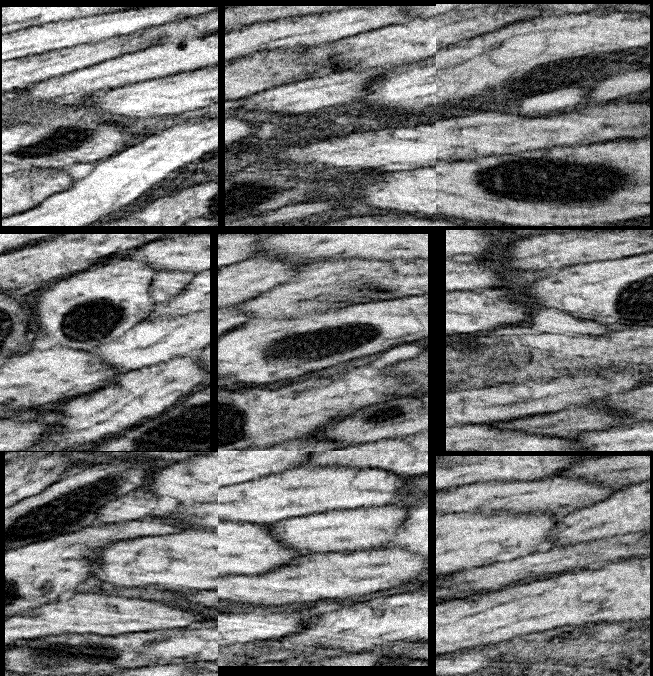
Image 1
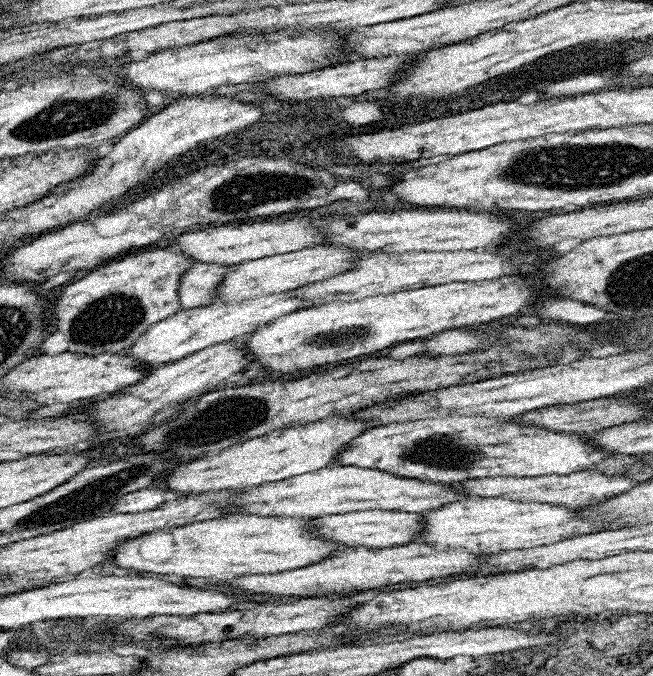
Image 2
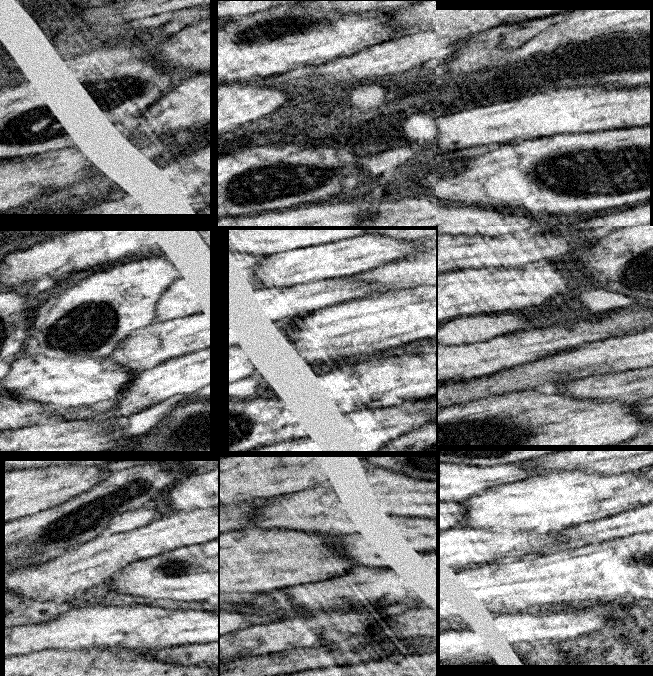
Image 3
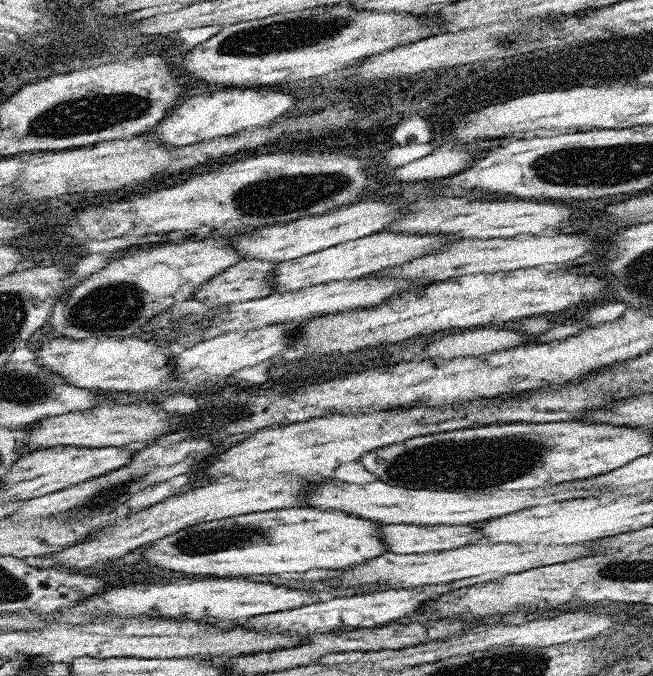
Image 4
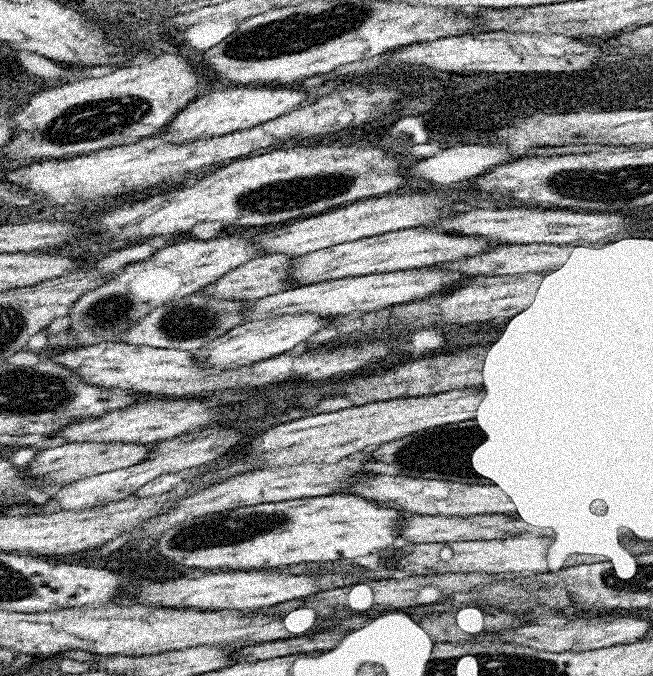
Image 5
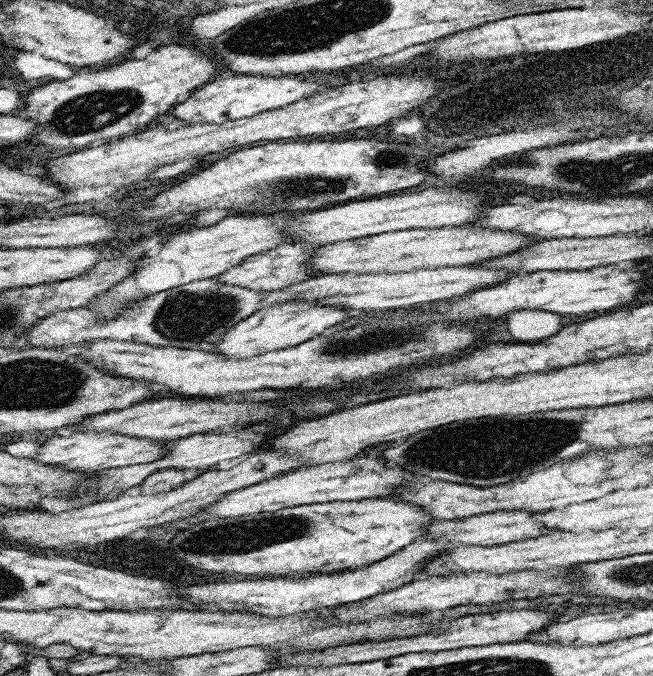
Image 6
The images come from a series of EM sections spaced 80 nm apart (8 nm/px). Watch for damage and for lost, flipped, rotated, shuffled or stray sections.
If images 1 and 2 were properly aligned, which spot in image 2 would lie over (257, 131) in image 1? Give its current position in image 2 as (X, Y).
(250, 122)

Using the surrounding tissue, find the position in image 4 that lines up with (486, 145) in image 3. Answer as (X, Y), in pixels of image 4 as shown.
(477, 142)

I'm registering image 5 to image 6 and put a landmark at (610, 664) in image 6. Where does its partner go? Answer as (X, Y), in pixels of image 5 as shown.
(610, 667)

